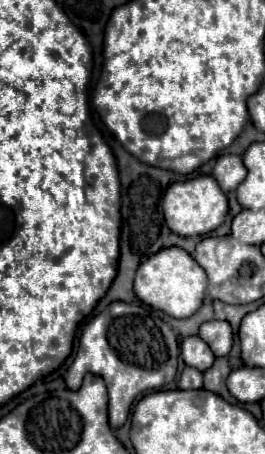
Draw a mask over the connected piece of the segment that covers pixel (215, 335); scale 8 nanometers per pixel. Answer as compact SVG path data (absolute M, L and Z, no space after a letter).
M206 321L200 325L198 337L208 343L216 357L224 357L230 353L232 347L232 329L228 321Z

